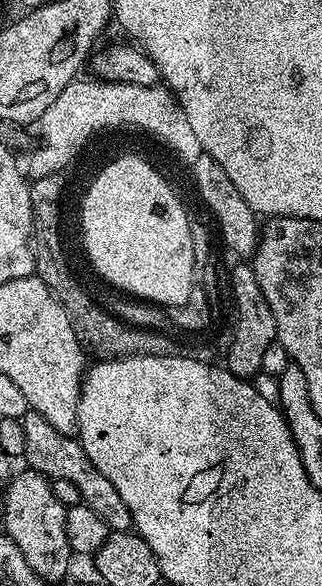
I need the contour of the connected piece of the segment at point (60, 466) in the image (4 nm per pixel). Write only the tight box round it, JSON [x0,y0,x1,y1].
[21,409,133,531]

